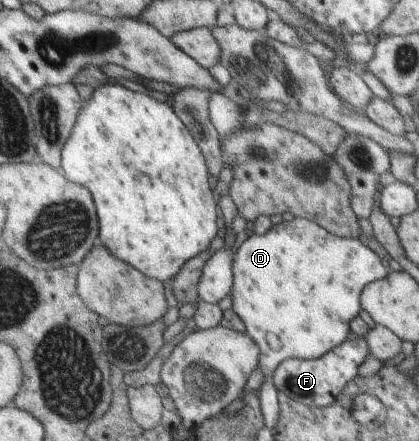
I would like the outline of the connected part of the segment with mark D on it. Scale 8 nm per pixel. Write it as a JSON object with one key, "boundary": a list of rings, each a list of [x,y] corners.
{"boundary":[[[296,217],[290,222],[283,221],[281,224],[272,226],[266,234],[252,234],[248,240],[246,240],[242,246],[238,249],[238,252],[233,256],[232,264],[233,272],[233,290],[231,291],[231,298],[233,299],[232,309],[234,313],[242,320],[245,327],[245,333],[250,336],[250,339],[258,346],[259,358],[257,366],[266,378],[271,378],[276,368],[284,361],[290,358],[296,359],[318,359],[324,354],[327,354],[330,350],[343,344],[351,334],[352,320],[359,316],[361,311],[361,293],[362,290],[370,285],[372,282],[382,280],[388,276],[382,259],[378,257],[368,248],[364,246],[357,238],[340,238],[337,235],[332,235],[330,232],[321,228],[317,223],[310,222],[306,218]]]}

